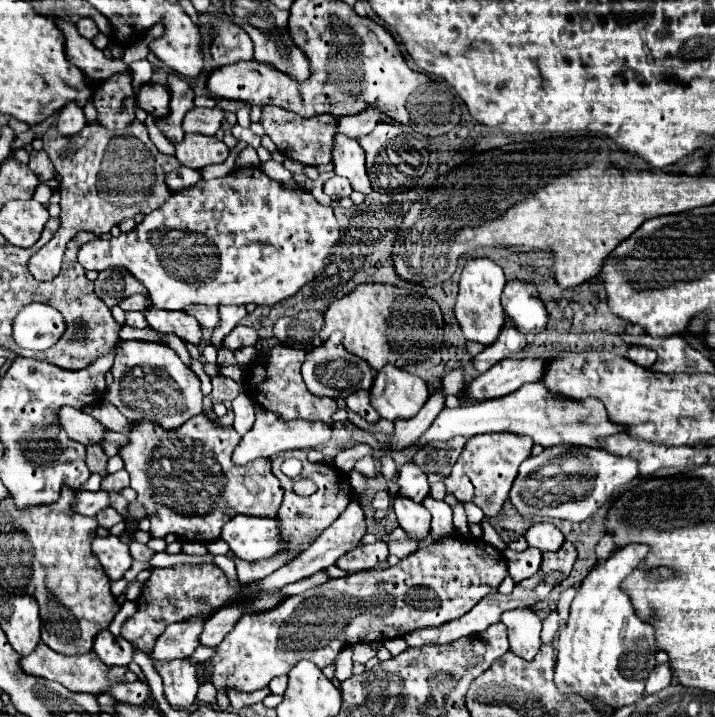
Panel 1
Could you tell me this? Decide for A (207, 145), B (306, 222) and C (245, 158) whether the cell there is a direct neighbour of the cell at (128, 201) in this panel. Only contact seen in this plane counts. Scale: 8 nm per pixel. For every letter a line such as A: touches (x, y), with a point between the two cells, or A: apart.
A: touches (177, 160)
B: touches (160, 206)
C: apart

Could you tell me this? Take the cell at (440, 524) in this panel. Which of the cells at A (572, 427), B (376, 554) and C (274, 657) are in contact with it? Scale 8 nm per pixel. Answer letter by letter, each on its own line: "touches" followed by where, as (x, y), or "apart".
A: apart
B: apart
C: touches (447, 539)

